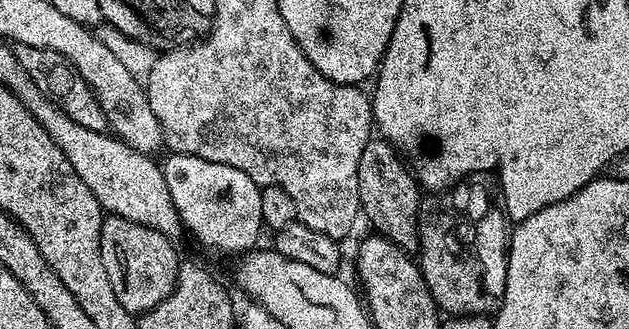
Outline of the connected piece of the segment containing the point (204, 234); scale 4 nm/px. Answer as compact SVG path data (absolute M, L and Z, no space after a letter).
M172 152L162 167L166 186L170 190L170 202L174 202L174 210L178 214L181 225L192 236L197 236L208 248L216 252L236 252L244 254L257 247L256 239L262 233L262 194L261 185L255 184L242 170L234 170L234 166L222 166L222 162L206 162L206 158L198 158L190 154Z

